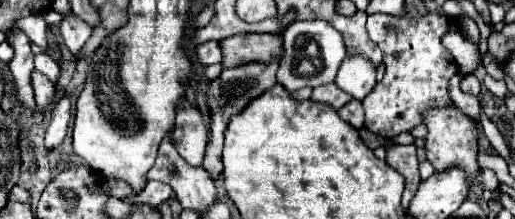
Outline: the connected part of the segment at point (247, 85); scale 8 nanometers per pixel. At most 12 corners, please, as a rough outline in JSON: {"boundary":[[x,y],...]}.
{"boundary":[[247,63],[209,83],[203,167],[221,173],[229,117],[273,87],[279,63]]}

